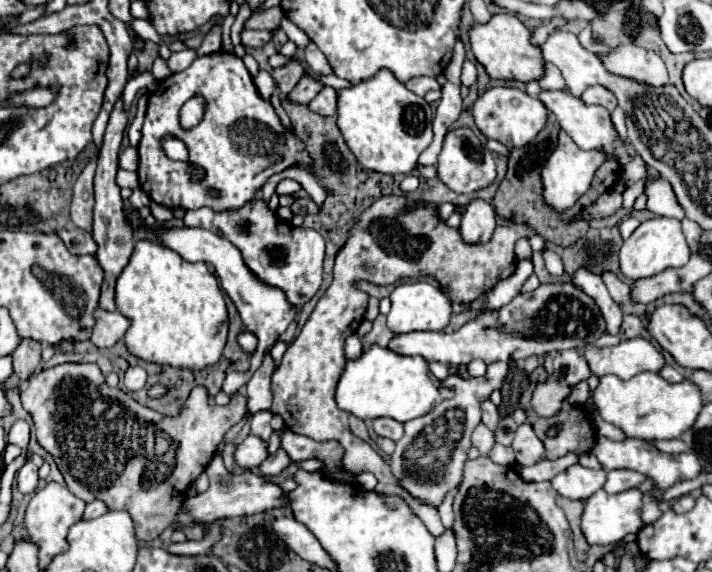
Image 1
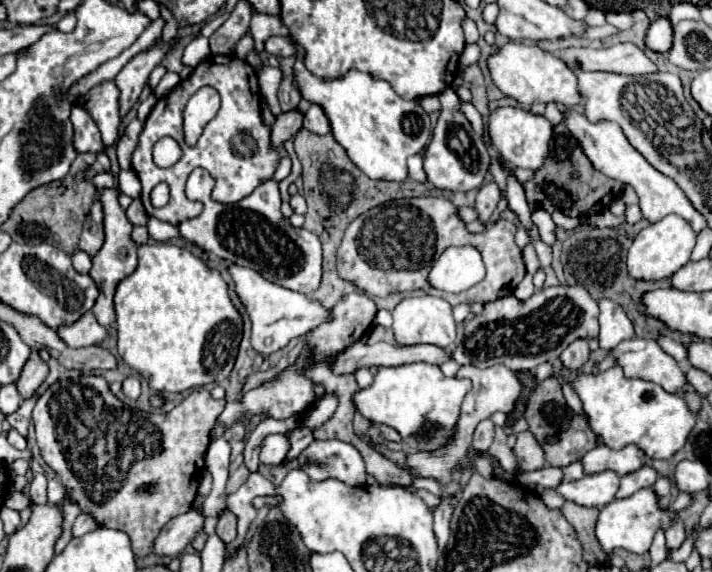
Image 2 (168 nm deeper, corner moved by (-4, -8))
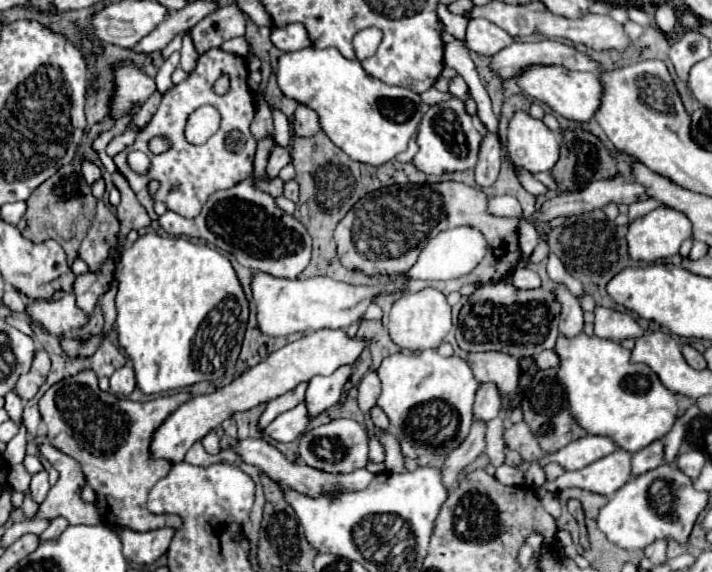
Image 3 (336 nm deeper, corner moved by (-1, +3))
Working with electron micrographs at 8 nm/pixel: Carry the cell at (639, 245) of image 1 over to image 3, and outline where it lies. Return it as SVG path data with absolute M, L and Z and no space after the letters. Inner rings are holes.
M654 209L644 217L638 217L634 223L630 223L626 235L630 257L634 261L648 261L648 263L676 255L680 251L682 241L688 237L692 237L692 223L684 213L674 209Z

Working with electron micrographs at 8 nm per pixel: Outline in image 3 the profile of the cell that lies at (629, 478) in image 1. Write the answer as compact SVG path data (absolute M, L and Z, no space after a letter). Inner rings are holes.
M654 441L632 455L632 475L642 475L664 463L664 443Z

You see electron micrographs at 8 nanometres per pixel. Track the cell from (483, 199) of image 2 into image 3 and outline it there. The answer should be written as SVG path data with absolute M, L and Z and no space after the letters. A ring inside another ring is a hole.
M486 133L480 145L480 155L478 155L478 163L476 163L476 183L478 187L486 189L490 187L500 171L500 163L502 163L502 145L500 145L500 137L496 133Z

